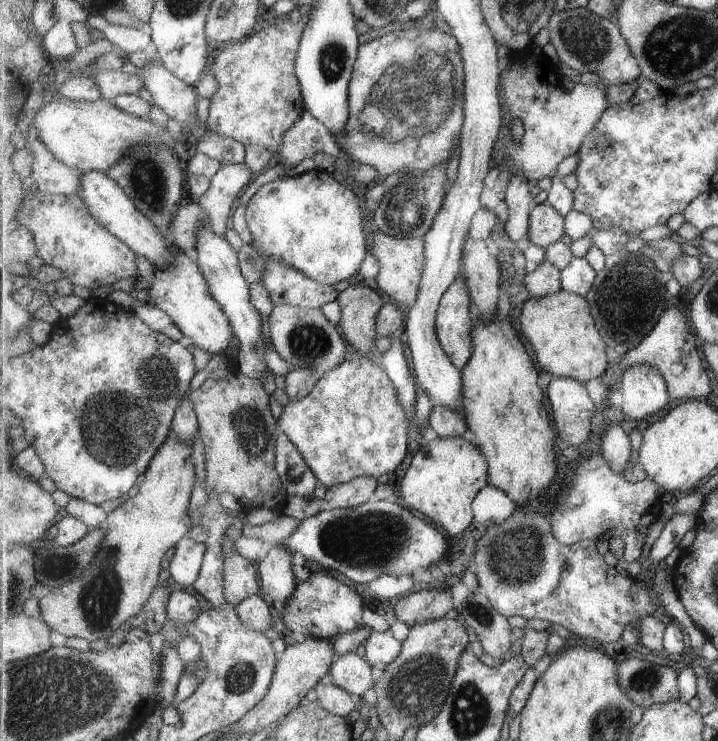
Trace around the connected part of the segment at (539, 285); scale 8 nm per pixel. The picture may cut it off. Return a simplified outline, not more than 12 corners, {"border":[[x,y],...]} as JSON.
{"border":[[541,261],[520,332],[540,368],[589,382],[610,368],[590,302]]}

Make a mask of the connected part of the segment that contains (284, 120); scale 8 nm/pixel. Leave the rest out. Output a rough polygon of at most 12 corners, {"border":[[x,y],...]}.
{"border":[[279,20],[215,58],[209,131],[273,154],[306,110],[306,24]]}

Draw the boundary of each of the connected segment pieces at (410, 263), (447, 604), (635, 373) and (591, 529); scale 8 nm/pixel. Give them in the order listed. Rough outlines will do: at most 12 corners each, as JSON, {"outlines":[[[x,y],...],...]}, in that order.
{"outlines":[[[381,230],[371,254],[379,290],[405,311],[418,300],[423,237]],[[430,589],[401,598],[396,618],[413,628],[453,610],[451,591]],[[648,365],[623,373],[622,412],[641,420],[669,404],[666,378]],[[571,463],[550,518],[564,545],[620,538],[639,561],[661,518],[661,487],[611,470]]]}

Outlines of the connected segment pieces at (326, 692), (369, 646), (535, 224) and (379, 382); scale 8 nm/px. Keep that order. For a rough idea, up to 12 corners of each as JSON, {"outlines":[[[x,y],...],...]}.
{"outlines":[[[319,683],[317,702],[346,718],[358,708],[359,696],[339,685]],[[390,629],[373,631],[365,658],[384,674],[399,656],[403,643]],[[543,202],[530,216],[529,239],[546,249],[566,234],[566,217]],[[363,355],[278,427],[327,489],[392,474],[409,415]]]}

